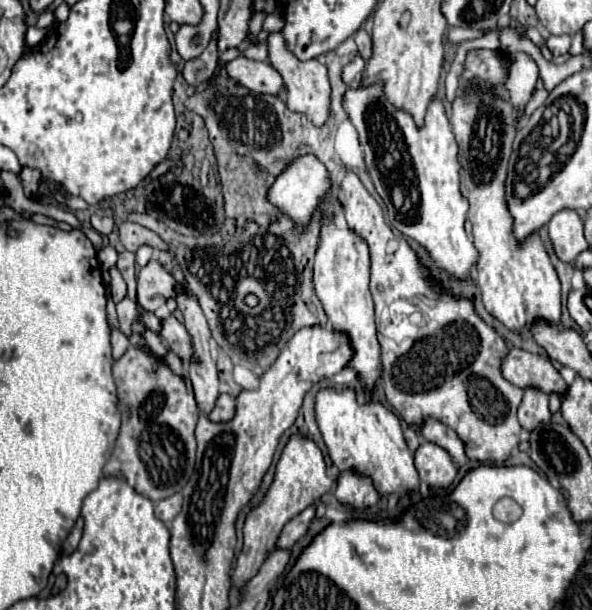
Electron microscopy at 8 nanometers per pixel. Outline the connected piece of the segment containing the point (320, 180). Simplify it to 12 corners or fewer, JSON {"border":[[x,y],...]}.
{"border":[[315,156],[291,162],[269,190],[269,200],[297,224],[329,188]]}

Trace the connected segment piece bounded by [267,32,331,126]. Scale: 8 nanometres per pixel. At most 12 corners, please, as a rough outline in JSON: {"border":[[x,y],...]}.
{"border":[[281,32],[267,36],[287,108],[315,126],[329,118],[325,64],[299,60]]}

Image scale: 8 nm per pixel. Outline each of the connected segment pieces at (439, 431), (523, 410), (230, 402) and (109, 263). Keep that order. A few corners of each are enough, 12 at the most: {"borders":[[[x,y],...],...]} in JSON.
{"borders":[[[425,418],[421,436],[463,464],[459,436],[435,418]],[[525,388],[519,422],[533,430],[549,422],[549,396]],[[219,394],[209,418],[227,422],[231,418],[235,400],[229,394]],[[111,246],[97,255],[101,271],[116,265],[118,254]]]}

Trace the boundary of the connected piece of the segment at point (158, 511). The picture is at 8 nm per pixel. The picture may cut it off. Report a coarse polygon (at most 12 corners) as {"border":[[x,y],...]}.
{"border":[[181,494],[159,500],[155,516],[165,524],[179,514]]}

